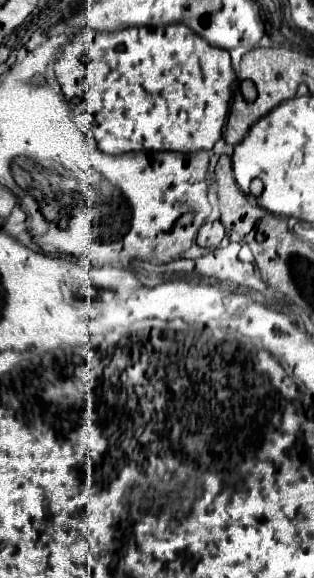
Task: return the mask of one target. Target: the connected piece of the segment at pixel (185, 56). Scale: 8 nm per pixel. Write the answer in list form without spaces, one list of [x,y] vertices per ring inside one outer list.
[[[169,24],[165,28],[125,28],[115,32],[81,30],[63,50],[85,54],[77,58],[77,66],[83,66],[83,108],[91,114],[91,130],[103,152],[173,150],[187,154],[211,150],[221,138],[237,80],[235,70],[227,50],[209,46],[189,26]]]

